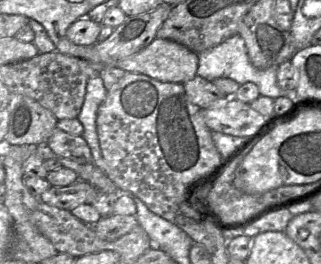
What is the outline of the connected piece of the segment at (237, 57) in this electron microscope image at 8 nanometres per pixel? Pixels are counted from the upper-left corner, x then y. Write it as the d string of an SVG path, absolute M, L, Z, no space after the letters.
M239 33L229 37L215 47L198 53L198 57L199 64L197 69L197 75L205 78L208 81L214 81L215 79L220 77L227 77L233 79L240 85L247 82L252 82L256 84L259 88L261 96L267 96L273 99L287 96L292 101L298 99L295 89L289 92L285 92L278 86L278 66L272 66L264 70L259 70L252 65L246 51L244 39Z

